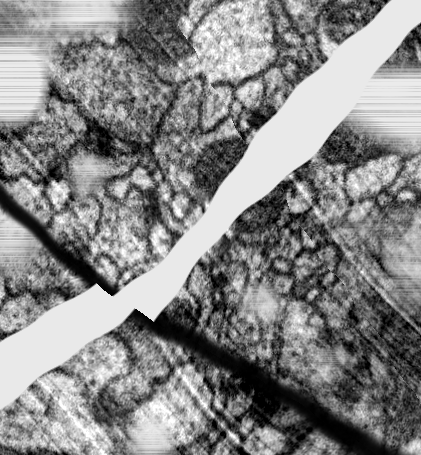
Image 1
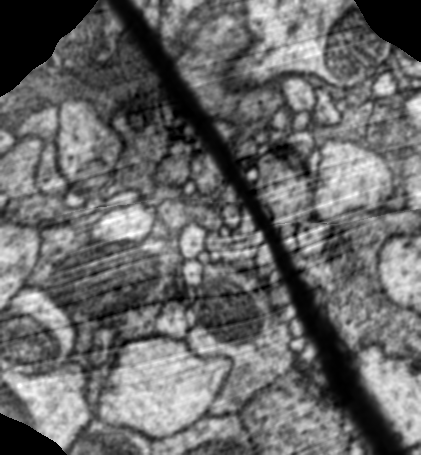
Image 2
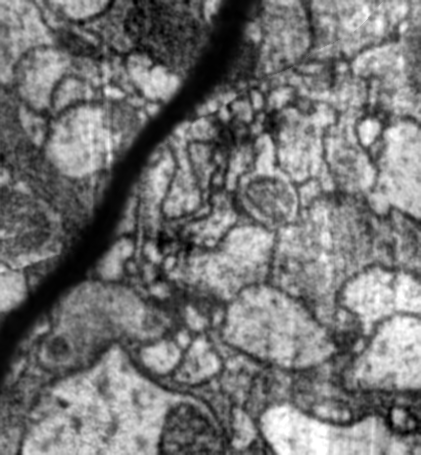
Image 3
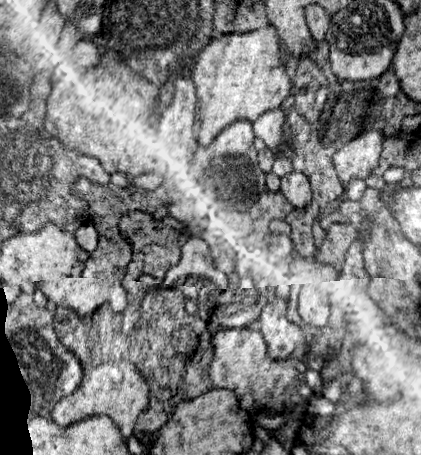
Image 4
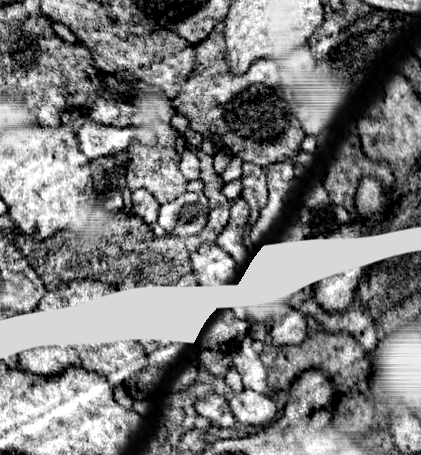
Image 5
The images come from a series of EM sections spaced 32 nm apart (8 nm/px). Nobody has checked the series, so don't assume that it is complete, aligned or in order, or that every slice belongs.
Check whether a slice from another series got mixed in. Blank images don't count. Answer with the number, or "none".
none

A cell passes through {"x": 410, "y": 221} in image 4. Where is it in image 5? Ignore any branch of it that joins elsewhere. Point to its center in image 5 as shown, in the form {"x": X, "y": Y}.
{"x": 409, "y": 127}

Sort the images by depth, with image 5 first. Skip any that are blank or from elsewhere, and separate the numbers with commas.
5, 2, 1, 3, 4

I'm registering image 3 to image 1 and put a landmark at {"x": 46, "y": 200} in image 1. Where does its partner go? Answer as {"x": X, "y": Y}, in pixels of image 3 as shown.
{"x": 375, "y": 139}

